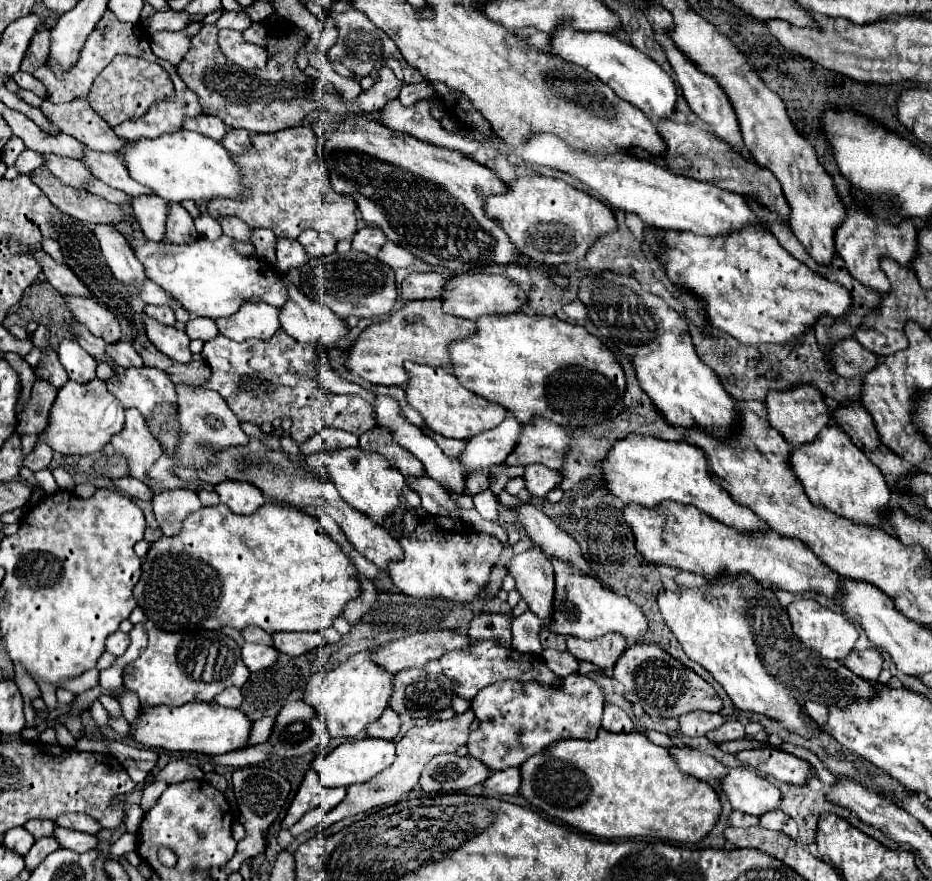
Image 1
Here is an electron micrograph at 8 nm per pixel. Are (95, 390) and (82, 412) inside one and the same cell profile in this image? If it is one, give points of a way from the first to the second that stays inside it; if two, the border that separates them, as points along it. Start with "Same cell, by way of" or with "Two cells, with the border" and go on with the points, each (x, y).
Same cell, by way of (89, 401)

